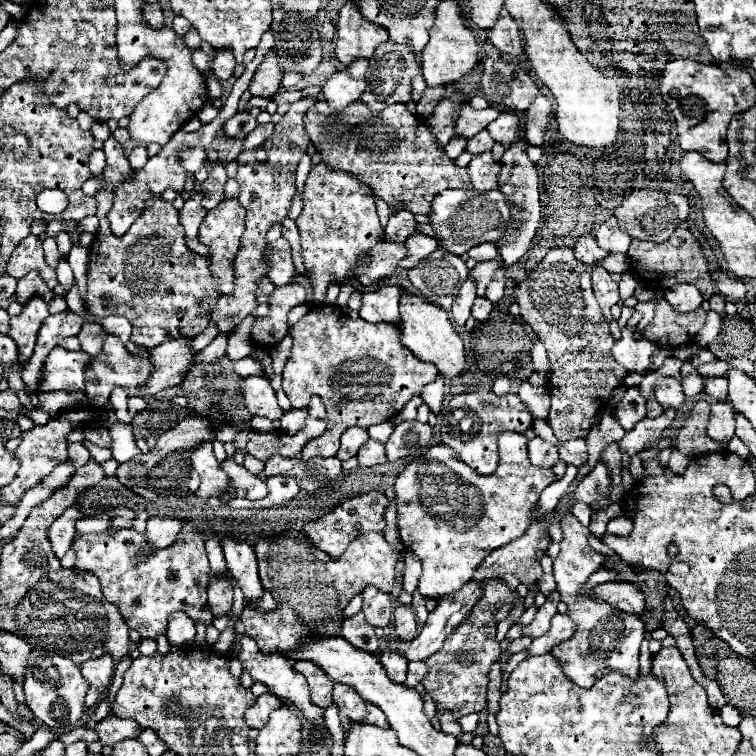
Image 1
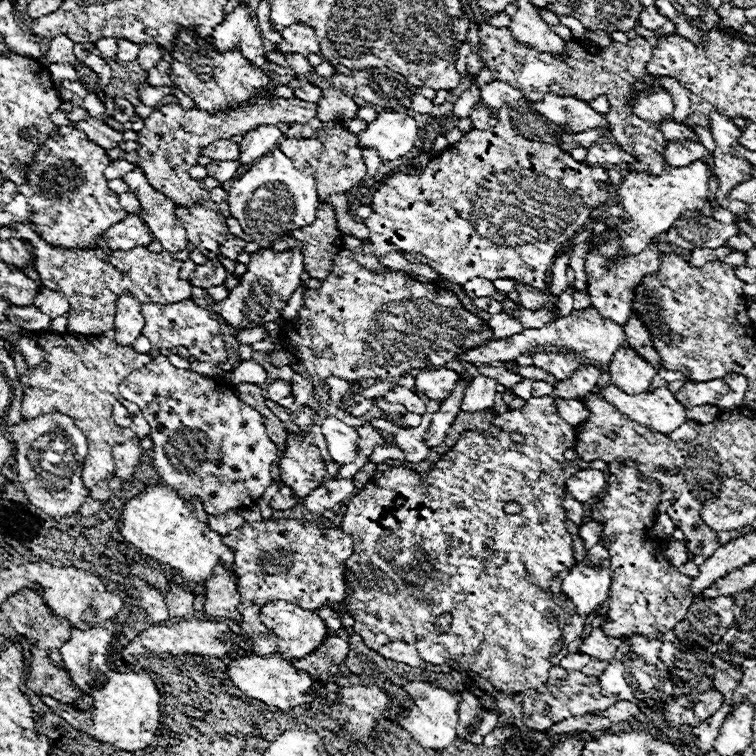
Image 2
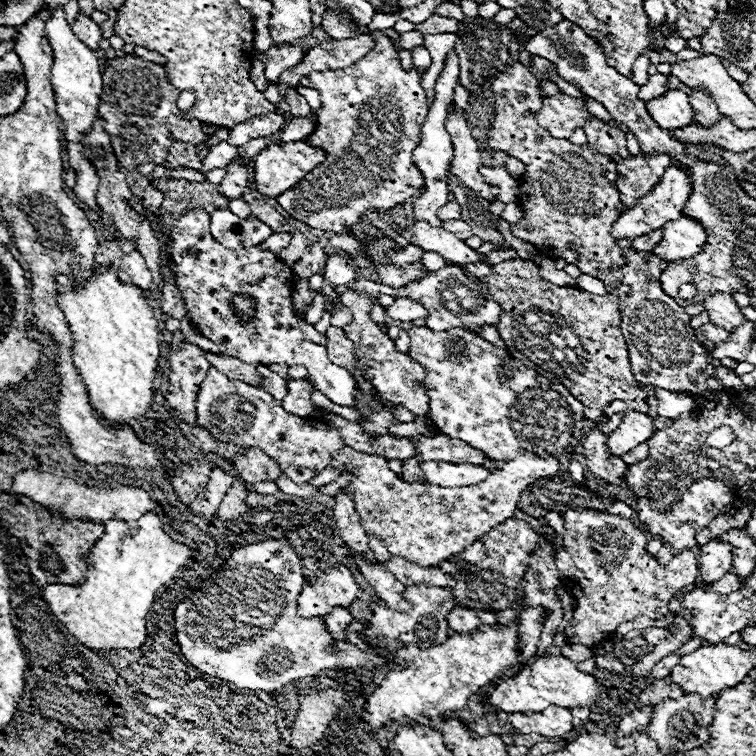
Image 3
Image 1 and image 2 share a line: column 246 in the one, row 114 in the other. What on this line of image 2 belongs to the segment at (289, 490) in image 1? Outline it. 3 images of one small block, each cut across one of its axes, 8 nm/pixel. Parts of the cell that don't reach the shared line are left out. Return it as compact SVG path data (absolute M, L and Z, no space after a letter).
M508 106L500 108L500 122L492 128L492 130L470 130L468 134L462 136L462 140L458 144L452 144L446 152L442 152L440 156L432 158L418 174L392 174L376 192L372 198L372 216L368 216L364 220L366 228L370 230L370 246L364 246L366 254L374 254L374 256L382 256L386 252L410 252L410 254L420 254L426 258L428 266L434 268L440 276L444 276L450 282L456 284L464 284L470 278L488 278L488 280L496 280L496 278L518 278L524 280L526 284L530 284L532 288L538 288L540 292L544 292L546 288L546 280L548 280L548 268L554 262L554 258L560 254L560 248L564 248L576 234L582 232L584 226L588 226L590 214L594 208L610 202L610 198L614 196L614 186L606 174L604 168L600 166L586 166L582 162L576 162L570 154L562 152L558 146L554 144L546 144L546 142L534 142L534 140L526 140L522 136L518 136L512 128L510 116L508 116Z

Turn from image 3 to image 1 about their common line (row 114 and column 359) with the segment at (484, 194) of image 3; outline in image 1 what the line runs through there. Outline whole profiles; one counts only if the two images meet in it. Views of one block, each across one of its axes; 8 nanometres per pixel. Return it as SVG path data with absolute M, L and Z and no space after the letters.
M368 440L364 446L360 446L356 458L358 458L358 464L360 464L360 466L384 464L384 462L386 462L384 444L380 444L380 442L376 442L376 440Z

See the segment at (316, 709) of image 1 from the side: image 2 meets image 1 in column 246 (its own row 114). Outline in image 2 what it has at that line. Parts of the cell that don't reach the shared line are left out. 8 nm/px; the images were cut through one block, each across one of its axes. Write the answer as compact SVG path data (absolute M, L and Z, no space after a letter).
M666 90L658 92L658 94L640 96L634 104L634 114L652 124L660 124L664 120L674 120L672 112L674 112L672 96Z

